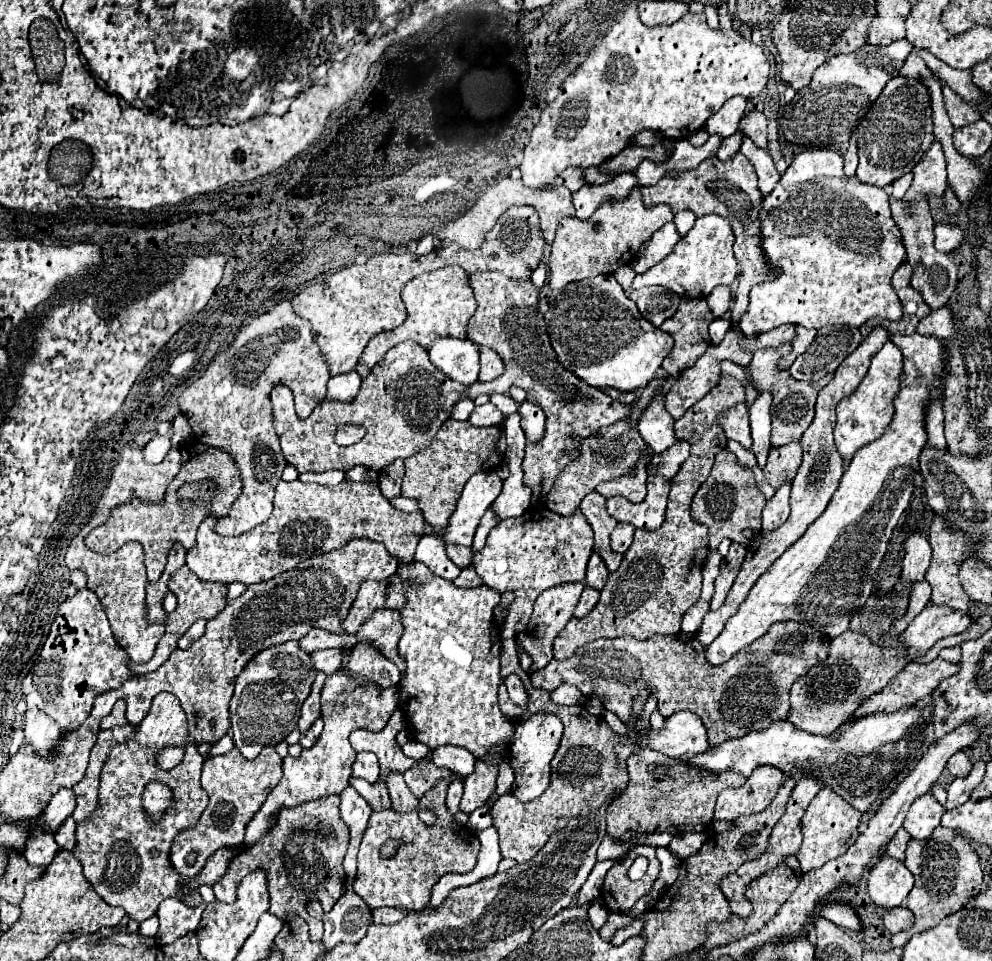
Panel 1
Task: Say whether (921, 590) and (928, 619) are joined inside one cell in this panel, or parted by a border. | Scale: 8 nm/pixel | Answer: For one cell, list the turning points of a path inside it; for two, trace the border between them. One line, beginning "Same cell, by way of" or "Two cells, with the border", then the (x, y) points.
Two cells, with the border (897, 639), (912, 622), (912, 619), (915, 619), (922, 612), (922, 609), (929, 604)

